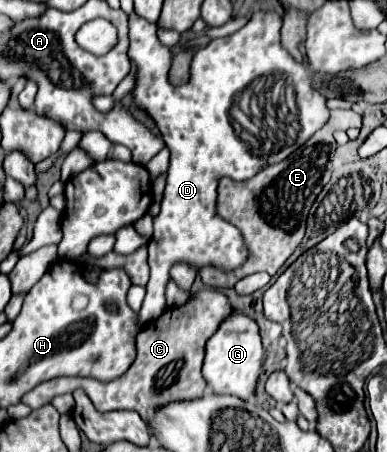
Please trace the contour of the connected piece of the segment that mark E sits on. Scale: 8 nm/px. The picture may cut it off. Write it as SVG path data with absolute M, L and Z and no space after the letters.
M354 111L332 113L330 125L324 125L320 131L316 131L302 147L298 147L284 161L262 169L256 177L248 181L234 181L230 177L222 177L218 181L218 203L216 203L218 215L228 223L234 223L242 231L246 245L250 247L250 259L246 261L244 267L232 273L222 273L212 267L202 269L200 277L206 287L210 289L234 287L242 277L258 271L276 275L276 271L284 265L284 261L302 243L306 235L308 213L322 187L330 181L332 175L330 149L332 145L336 145L332 133L336 129L346 129L348 125L358 127L358 121L362 123L362 117Z

